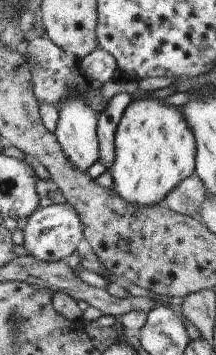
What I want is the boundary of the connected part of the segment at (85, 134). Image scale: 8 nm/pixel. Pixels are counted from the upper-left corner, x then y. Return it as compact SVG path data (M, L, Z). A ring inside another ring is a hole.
M70 94L59 104L53 133L68 162L81 173L98 160L97 112L79 96Z

